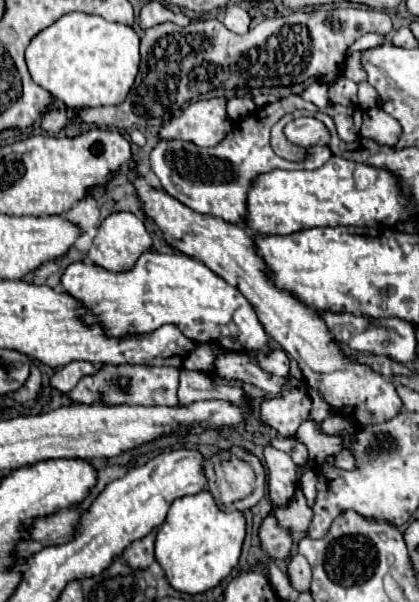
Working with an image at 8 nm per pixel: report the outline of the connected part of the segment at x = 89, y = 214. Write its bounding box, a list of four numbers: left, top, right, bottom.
[62,198,101,253]

